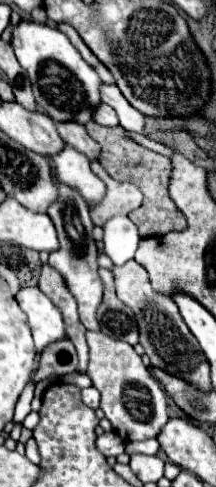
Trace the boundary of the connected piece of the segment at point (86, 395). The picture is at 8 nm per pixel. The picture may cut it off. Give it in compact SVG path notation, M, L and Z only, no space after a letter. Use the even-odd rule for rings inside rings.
M88 386L88 388L82 388L82 402L88 406L88 408L98 408L98 402L100 402L100 392L94 388L94 386Z

